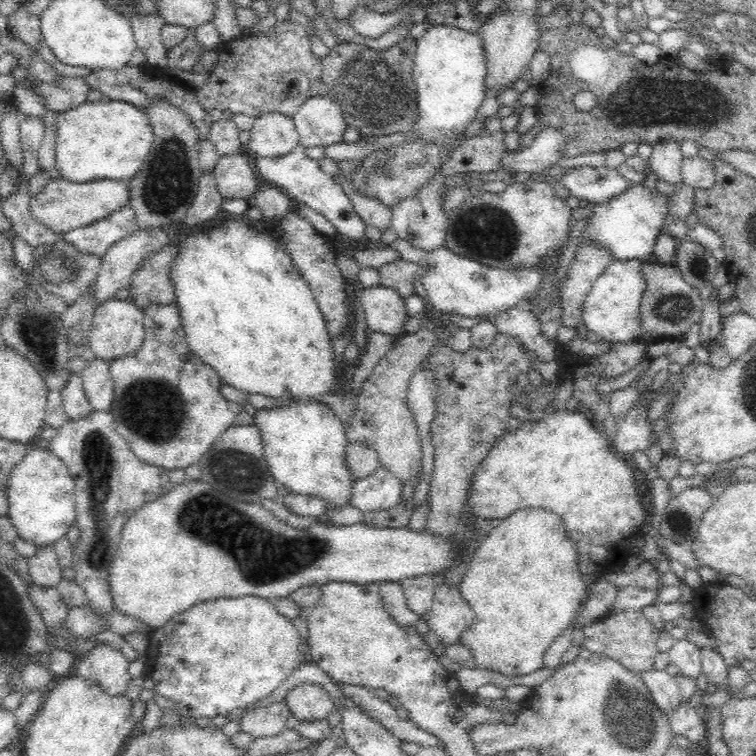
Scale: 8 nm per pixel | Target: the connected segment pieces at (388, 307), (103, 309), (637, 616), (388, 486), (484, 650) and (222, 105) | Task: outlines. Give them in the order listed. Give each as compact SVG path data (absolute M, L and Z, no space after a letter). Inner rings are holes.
M374 287L359 294L369 333L382 333L396 338L408 335L404 329L410 318L404 299L394 289Z
M112 298L100 304L89 332L89 345L96 359L115 361L133 355L144 342L144 313L132 301Z
M622 608L611 612L602 620L596 620L583 627L583 648L592 653L599 653L620 662L633 674L640 675L651 670L657 655L657 640L661 629L656 628L642 610Z
M378 467L374 474L354 481L348 504L363 514L388 510L402 499L402 485L388 469Z
M542 509L519 510L502 520L480 542L458 584L461 595L475 614L472 626L459 640L472 653L470 663L474 663L474 667L507 677L529 675L544 668L544 656L551 649L550 644L570 626L589 597L574 552L576 549L570 543L560 518Z
M276 21L267 32L256 32L245 34L240 38L230 41L230 52L224 45L218 50L216 67L210 71L210 79L196 91L197 99L202 108L209 110L222 110L222 112L232 112L232 114L244 114L257 119L259 116L268 113L278 113L293 118L298 112L298 107L302 106L309 98L324 96L326 87L322 84L322 65L320 59L314 56L310 49L310 34L307 25L300 25L291 21ZM282 72L306 72L308 84L300 84L300 92L288 96L288 90L284 92L282 100Z

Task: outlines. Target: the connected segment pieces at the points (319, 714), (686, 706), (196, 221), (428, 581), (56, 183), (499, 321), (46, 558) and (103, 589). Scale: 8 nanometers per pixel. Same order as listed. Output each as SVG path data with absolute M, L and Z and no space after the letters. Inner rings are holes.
M305 683L292 688L285 700L294 717L303 723L328 721L330 715L338 711L332 698L316 684Z
M679 703L673 707L673 710L668 712L668 719L674 736L686 737L694 748L704 744L708 730L706 722L700 719L695 708L689 703Z
M204 170L200 176L196 197L182 221L186 228L194 228L202 222L210 221L221 210L223 197L218 191L216 175L212 170Z
M432 577L408 579L401 585L410 610L420 618L427 616L434 604L436 583L432 582Z
M62 178L52 179L42 188L40 194L30 200L29 210L32 217L54 232L68 231L90 226L112 214L130 208L130 184L128 181L102 179L76 183Z
M517 306L508 309L493 316L498 333L518 337L526 348L537 352L541 360L554 360L554 345L541 334L537 317L528 308Z
M53 544L37 547L36 552L27 557L27 565L29 566L29 576L34 584L44 588L55 587L62 579L61 572L63 568L59 565L59 560Z
M94 411L86 418L70 420L57 428L57 434L50 440L49 452L66 465L74 479L75 522L80 532L73 550L73 580L86 593L86 609L105 623L114 610L109 589L110 565L126 521L147 502L170 492L175 485L170 482L166 469L147 464L134 455L128 442L115 429L111 411Z

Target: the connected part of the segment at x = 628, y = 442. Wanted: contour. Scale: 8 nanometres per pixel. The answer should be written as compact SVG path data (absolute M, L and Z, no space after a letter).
M634 406L618 424L611 448L619 456L632 455L638 450L647 451L652 445L656 445L652 423L648 420L648 409L644 406L640 408L639 410Z

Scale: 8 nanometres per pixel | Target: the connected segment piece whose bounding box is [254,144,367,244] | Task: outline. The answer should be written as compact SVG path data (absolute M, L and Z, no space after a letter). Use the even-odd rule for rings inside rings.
M300 144L293 153L285 157L262 158L258 157L254 166L262 178L263 183L276 186L285 192L294 202L310 206L316 213L321 214L334 230L350 244L362 244L366 237L367 225L354 210L352 202L344 193L341 186L333 178L329 178L320 170L317 161L306 157L304 147Z

